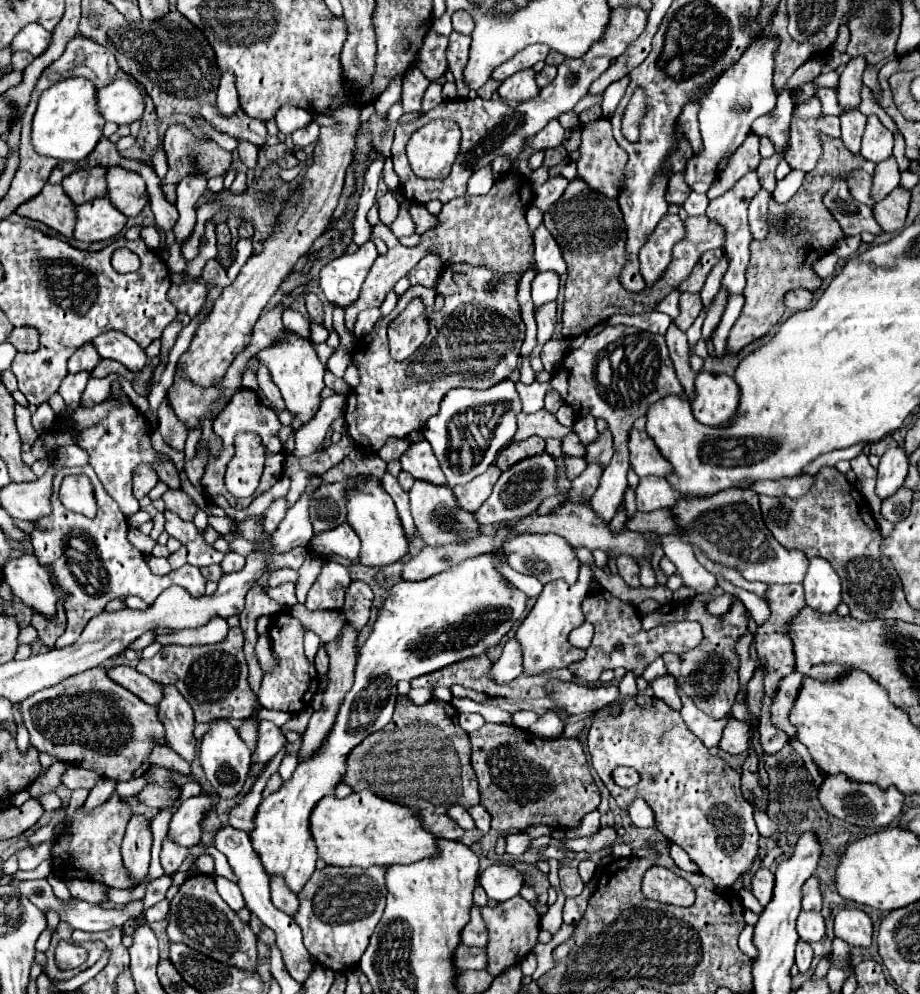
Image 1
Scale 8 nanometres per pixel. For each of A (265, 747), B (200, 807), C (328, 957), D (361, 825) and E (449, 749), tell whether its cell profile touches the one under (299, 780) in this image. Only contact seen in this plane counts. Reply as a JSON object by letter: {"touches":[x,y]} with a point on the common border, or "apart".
{"A":"apart","B":"apart","C":{"touches":[306,883]},"D":{"touches":[310,823]},"E":{"touches":[366,737]}}

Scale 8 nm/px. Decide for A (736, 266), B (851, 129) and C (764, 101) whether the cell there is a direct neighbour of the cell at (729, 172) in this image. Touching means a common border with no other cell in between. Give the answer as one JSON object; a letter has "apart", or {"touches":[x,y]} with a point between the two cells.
{"A":{"touches":[734,185]},"B":"apart","C":{"touches":[741,144]}}

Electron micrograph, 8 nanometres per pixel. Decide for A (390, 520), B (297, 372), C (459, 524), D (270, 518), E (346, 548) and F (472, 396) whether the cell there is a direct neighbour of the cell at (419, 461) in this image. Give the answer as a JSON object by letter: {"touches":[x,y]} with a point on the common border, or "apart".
{"A":"apart","B":"apart","C":{"touches":[430,482]},"D":"apart","E":"apart","F":{"touches":[437,459]}}

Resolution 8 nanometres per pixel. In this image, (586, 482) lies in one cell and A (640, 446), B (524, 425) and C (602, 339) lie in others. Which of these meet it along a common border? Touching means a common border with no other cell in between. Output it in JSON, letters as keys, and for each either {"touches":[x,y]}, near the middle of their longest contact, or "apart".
{"A":"apart","B":"apart","C":{"touches":[598,483]}}

